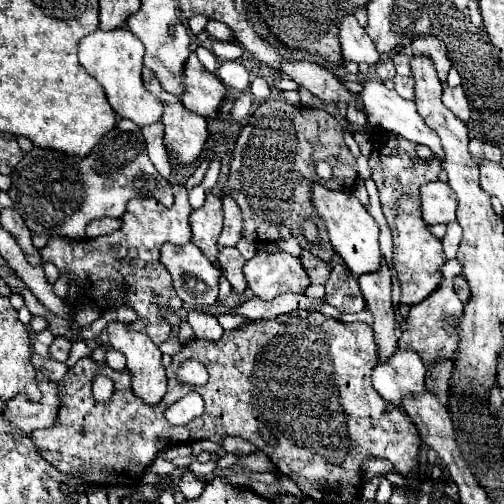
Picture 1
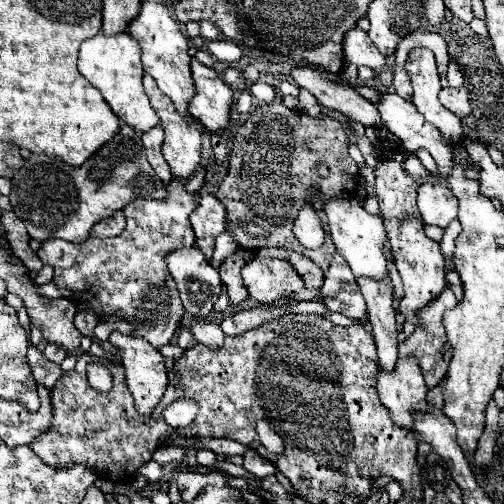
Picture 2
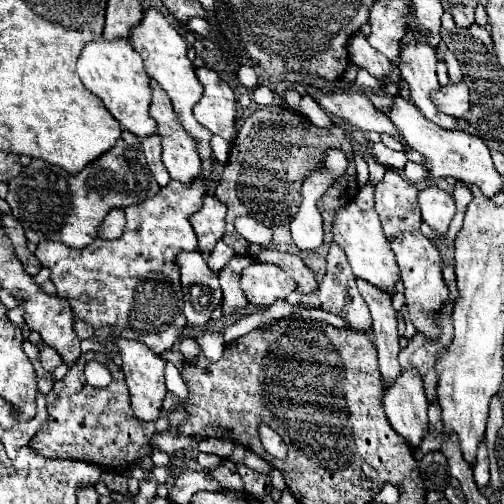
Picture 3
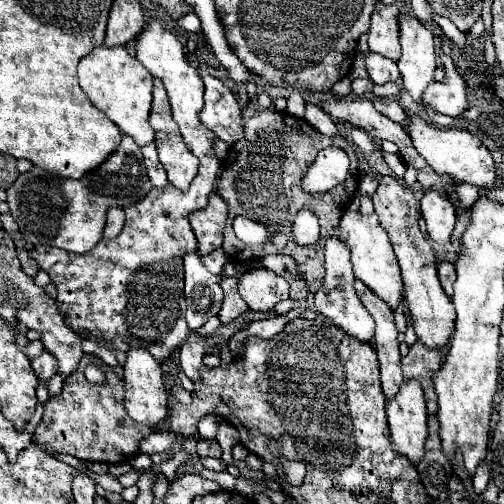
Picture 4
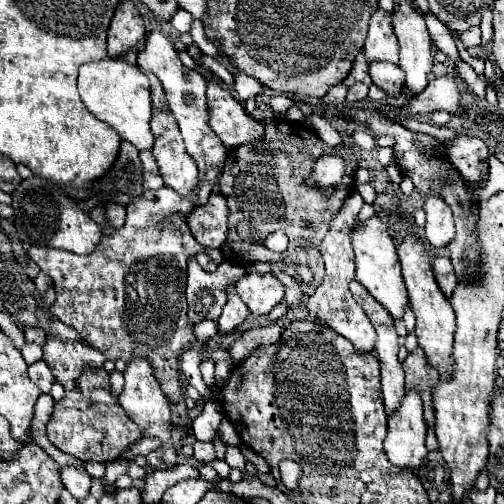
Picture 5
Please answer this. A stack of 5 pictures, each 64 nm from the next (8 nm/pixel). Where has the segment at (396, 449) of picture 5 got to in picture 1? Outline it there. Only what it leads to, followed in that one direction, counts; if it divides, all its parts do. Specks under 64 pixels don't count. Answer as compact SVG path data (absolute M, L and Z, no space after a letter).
M396 348L392 358L378 362L372 370L372 384L382 398L402 406L406 394L424 392L426 368L416 352L404 352Z

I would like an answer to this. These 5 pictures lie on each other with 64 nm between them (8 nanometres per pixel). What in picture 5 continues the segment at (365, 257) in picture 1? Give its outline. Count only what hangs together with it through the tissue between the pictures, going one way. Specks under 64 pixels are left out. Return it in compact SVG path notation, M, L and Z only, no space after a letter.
M378 216L368 218L366 222L358 222L350 230L350 240L356 254L356 280L392 314L392 318L402 318L402 312L408 304L406 286L400 272L400 262L396 254L396 242L394 242L394 230Z

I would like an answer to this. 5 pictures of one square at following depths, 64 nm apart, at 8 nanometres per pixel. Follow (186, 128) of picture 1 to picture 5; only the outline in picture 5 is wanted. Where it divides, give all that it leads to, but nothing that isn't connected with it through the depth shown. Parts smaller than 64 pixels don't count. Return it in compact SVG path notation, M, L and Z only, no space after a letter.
M148 74L148 78L150 78L150 84L152 84L152 88L150 88L152 90L152 120L150 120L150 128L152 128L152 134L156 138L152 152L154 152L156 162L160 166L160 174L164 178L164 184L174 188L180 196L188 196L196 188L196 184L198 184L196 162L192 162L192 158L184 150L184 140L182 140L178 124L176 124L176 120L174 120L170 108L168 108L164 90L160 88L160 80L154 74Z

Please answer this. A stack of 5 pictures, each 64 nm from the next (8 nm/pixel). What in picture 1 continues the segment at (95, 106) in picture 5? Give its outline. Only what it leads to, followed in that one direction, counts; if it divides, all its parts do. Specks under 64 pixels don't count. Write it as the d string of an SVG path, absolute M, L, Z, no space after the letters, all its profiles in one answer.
M98 28L96 32L84 36L78 48L80 64L86 68L90 76L94 76L102 84L114 112L122 118L130 118L138 126L146 126L162 118L160 100L156 100L156 96L152 96L142 82L142 56L144 56L144 46L126 28L116 28L116 30Z

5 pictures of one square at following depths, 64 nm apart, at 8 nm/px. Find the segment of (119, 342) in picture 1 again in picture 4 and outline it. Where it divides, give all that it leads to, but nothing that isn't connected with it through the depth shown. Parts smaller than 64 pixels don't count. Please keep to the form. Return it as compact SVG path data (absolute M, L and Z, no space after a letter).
M134 346L126 352L124 382L126 382L124 406L126 406L128 414L132 416L132 420L136 420L140 424L148 424L148 426L162 422L166 416L166 408L168 408L168 392L164 388L164 372L162 372L160 362L154 360L154 356L146 348Z

